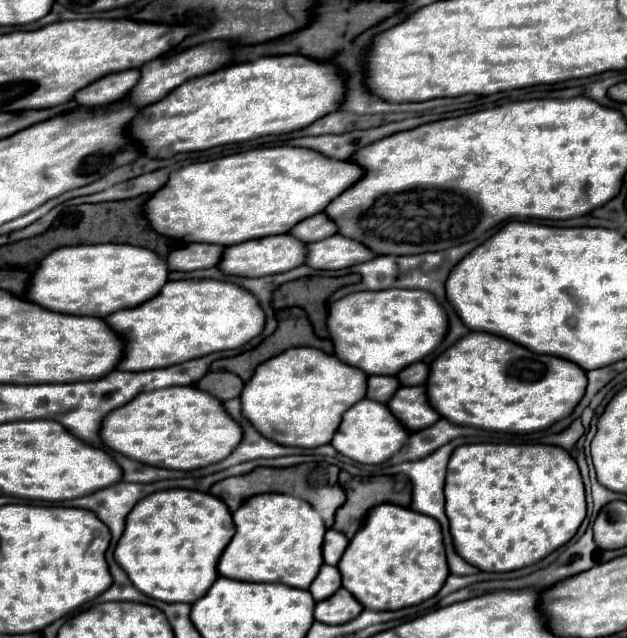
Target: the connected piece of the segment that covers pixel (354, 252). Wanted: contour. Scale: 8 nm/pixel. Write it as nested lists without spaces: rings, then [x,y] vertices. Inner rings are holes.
[[[337,233],[329,239],[309,243],[307,265],[321,271],[337,271],[337,269],[347,269],[347,267],[371,261],[375,257],[377,253],[373,253],[361,241],[355,241]]]

